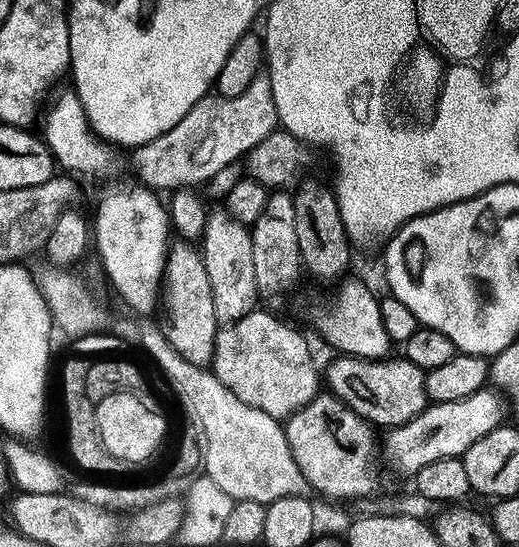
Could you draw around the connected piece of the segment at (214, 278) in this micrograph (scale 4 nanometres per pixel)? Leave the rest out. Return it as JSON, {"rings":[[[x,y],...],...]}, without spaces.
{"rings":[[[225,210],[211,211],[202,231],[200,251],[204,270],[208,270],[208,283],[212,286],[212,306],[216,306],[219,322],[244,318],[244,314],[259,307],[256,262],[252,262],[252,238],[250,228],[236,221]]]}

